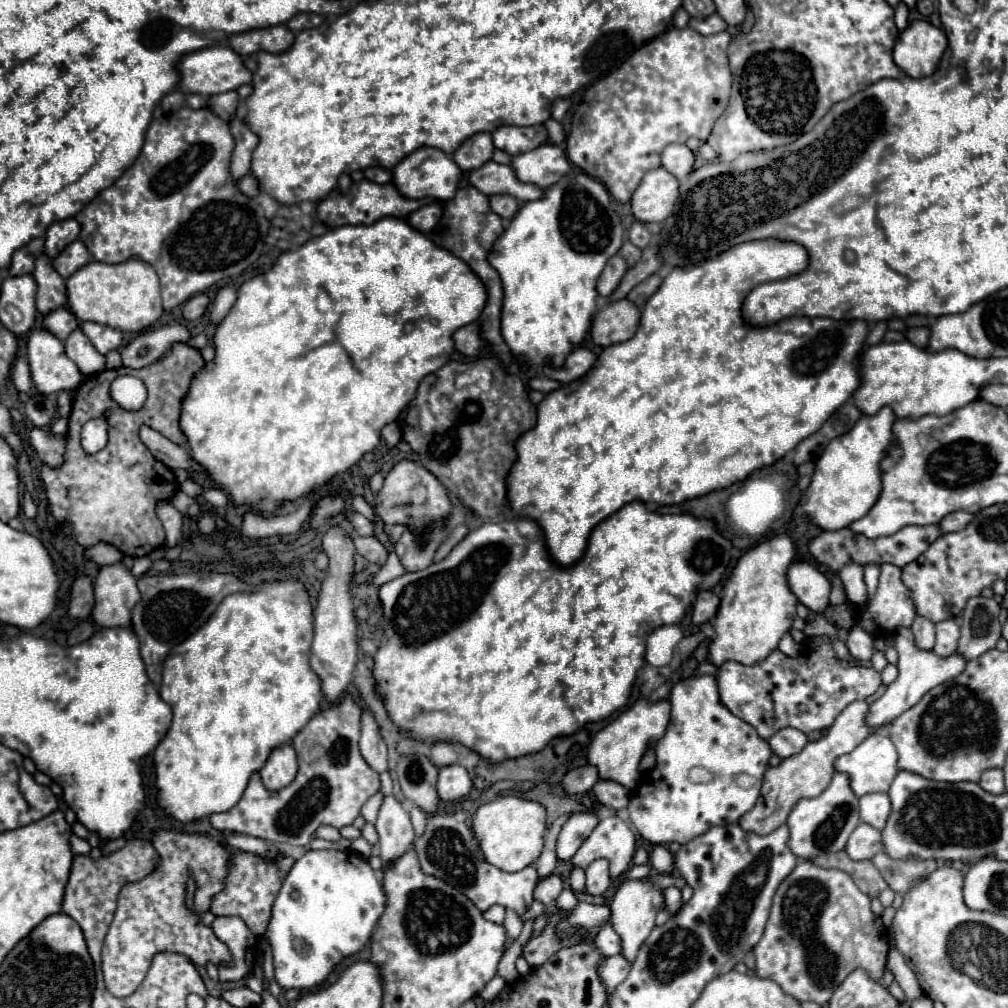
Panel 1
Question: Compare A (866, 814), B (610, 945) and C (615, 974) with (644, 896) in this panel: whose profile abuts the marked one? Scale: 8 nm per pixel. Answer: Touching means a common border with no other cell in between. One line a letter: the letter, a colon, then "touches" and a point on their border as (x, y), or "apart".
A: apart
B: touches (617, 935)
C: touches (626, 958)

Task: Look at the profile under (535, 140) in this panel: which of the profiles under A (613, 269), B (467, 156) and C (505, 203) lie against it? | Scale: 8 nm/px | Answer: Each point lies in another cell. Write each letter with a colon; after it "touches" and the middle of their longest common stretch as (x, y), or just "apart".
A: apart
B: touches (492, 141)
C: apart

